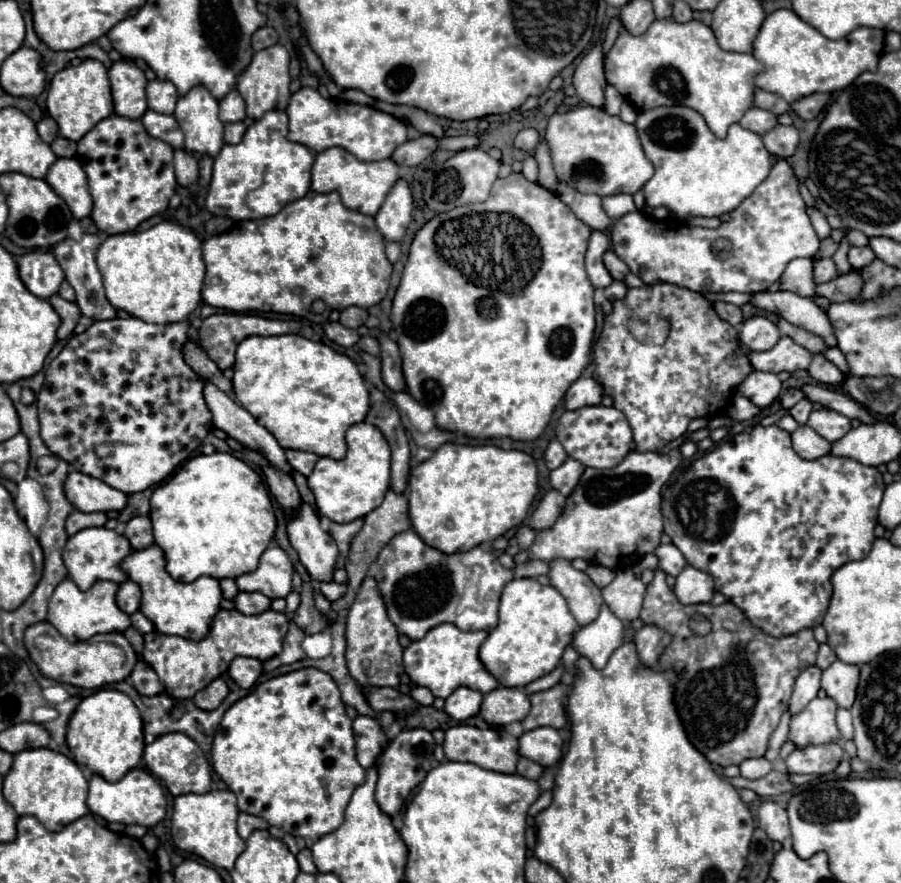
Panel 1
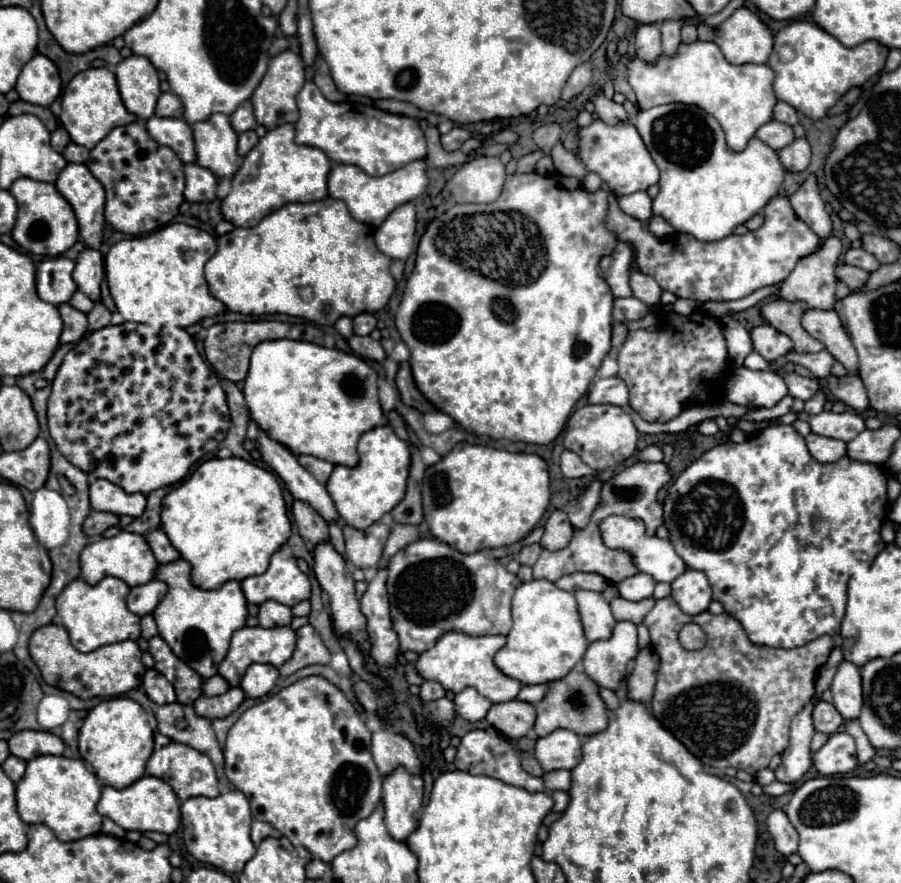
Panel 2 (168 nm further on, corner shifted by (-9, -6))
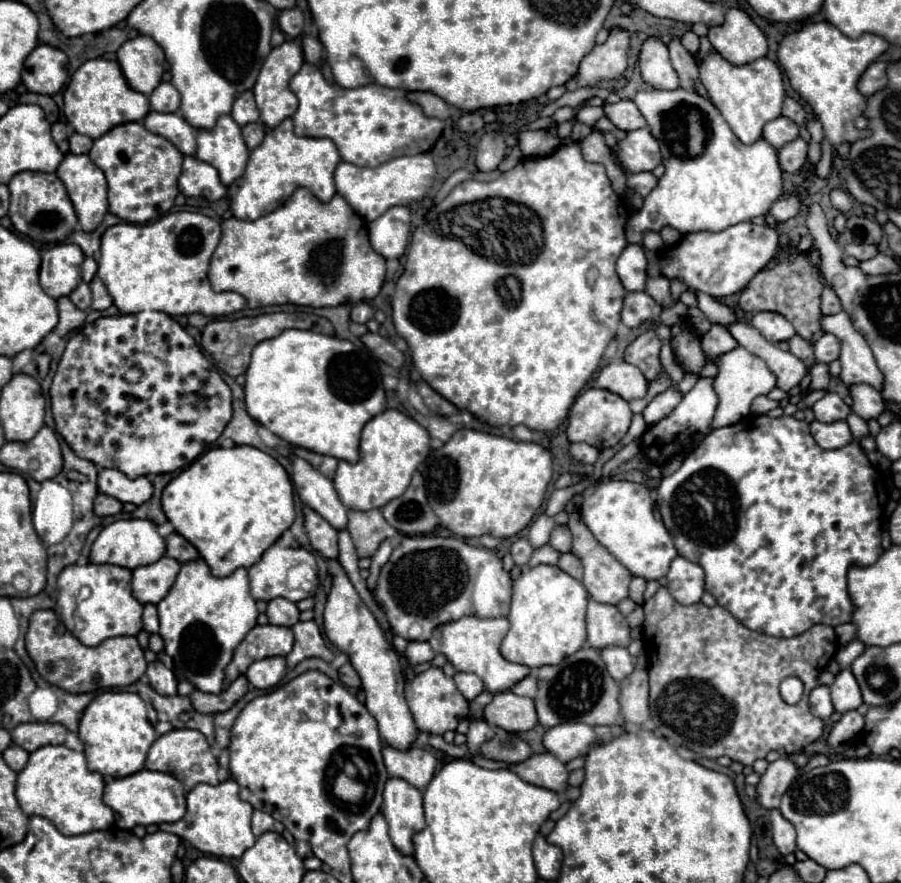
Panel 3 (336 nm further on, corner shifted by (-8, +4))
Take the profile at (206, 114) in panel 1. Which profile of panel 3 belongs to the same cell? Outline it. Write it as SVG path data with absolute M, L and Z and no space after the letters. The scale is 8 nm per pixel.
M223 115L215 129L197 133L197 155L199 161L213 165L219 173L221 183L229 187L237 177L243 175L249 161L249 149L241 137L241 127L233 123L229 115Z

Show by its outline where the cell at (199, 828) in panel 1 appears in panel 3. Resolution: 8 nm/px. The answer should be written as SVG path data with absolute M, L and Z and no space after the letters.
M227 779L219 785L207 785L199 783L193 787L193 791L187 793L187 813L181 821L169 823L169 825L159 825L161 831L175 833L177 837L189 841L195 849L215 855L215 857L225 857L225 859L239 859L249 847L255 843L255 835L251 831L251 813L253 807L239 797L239 785L233 779Z

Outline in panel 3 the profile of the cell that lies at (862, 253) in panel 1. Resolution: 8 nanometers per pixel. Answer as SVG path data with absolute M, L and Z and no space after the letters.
M851 243L851 245L845 245L845 255L851 255L859 261L867 261L867 259L873 259L877 255L877 247L875 245L857 245L857 243Z

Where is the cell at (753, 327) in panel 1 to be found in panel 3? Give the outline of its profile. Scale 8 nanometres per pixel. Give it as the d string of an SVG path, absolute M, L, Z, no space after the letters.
M759 311L753 315L751 325L755 329L761 331L761 335L773 343L777 341L787 341L795 335L793 325L781 315L781 313L773 313L773 311Z

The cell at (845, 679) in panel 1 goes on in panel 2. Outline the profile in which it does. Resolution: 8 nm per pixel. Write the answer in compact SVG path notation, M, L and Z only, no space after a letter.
M842 661L832 683L834 707L844 719L856 719L862 709L862 677L854 663Z

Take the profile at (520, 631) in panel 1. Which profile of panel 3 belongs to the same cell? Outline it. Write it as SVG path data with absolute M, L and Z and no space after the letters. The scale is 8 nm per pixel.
M555 565L525 567L513 581L513 599L509 609L511 629L501 643L501 655L507 661L527 665L531 669L557 665L561 659L579 651L587 639L585 613L589 593L583 583Z

